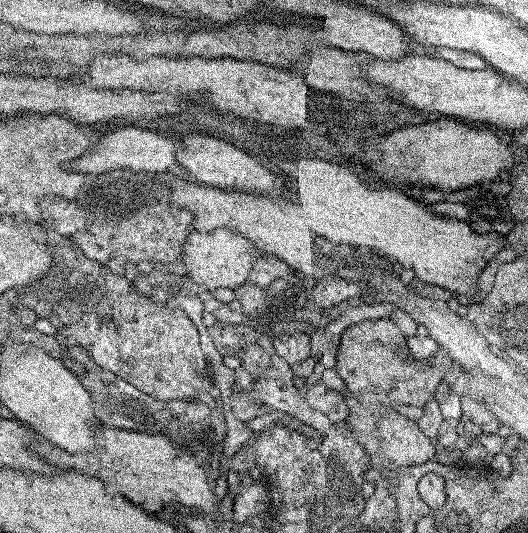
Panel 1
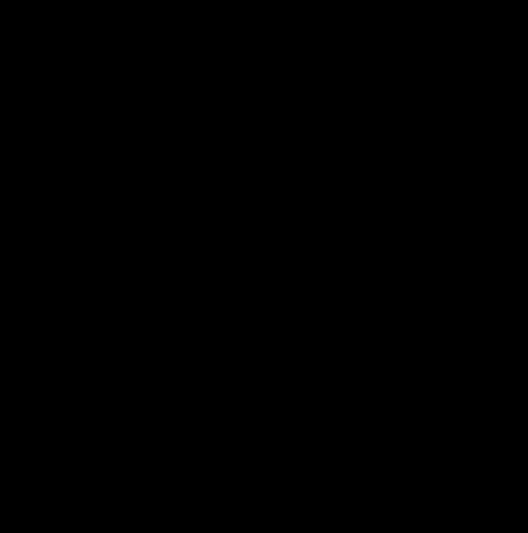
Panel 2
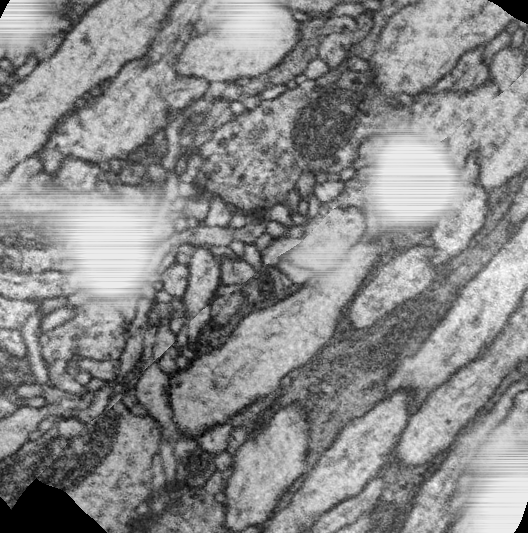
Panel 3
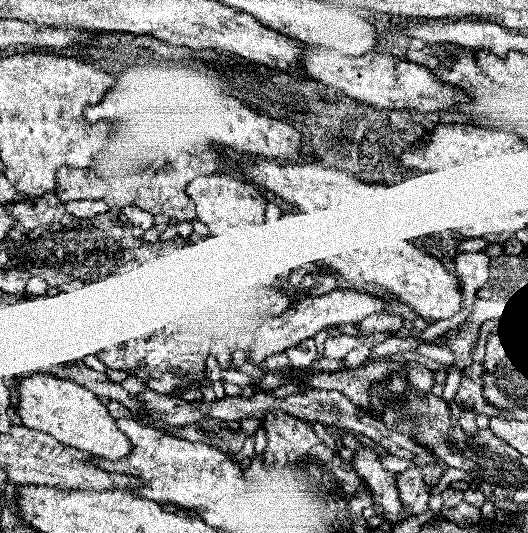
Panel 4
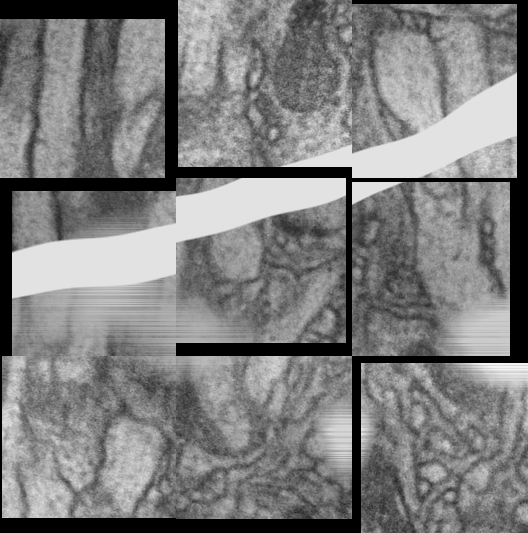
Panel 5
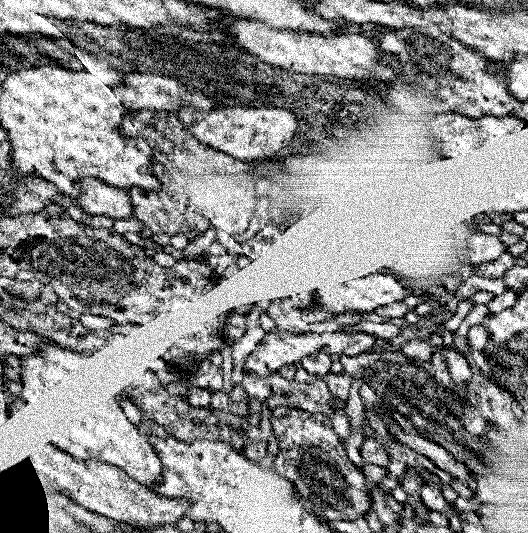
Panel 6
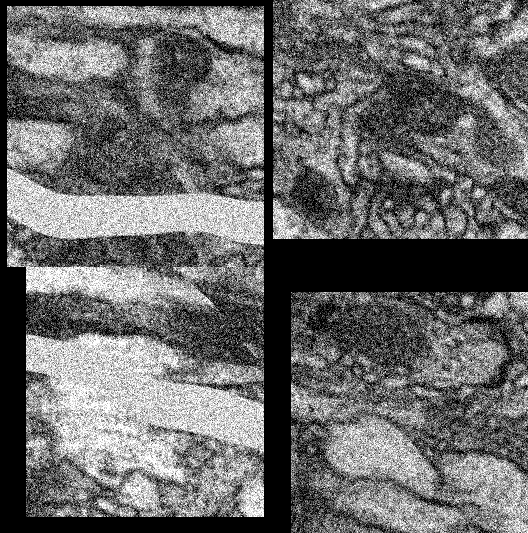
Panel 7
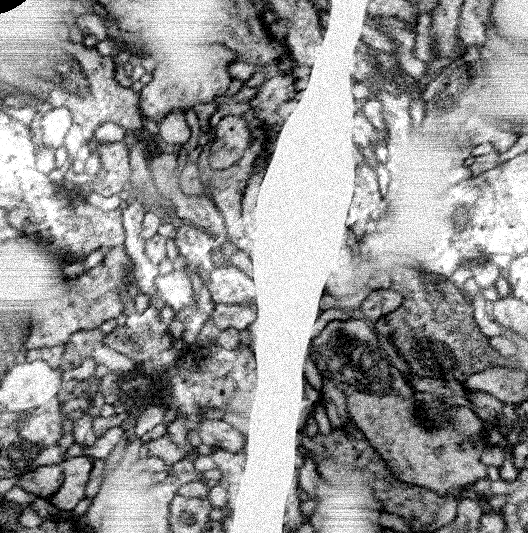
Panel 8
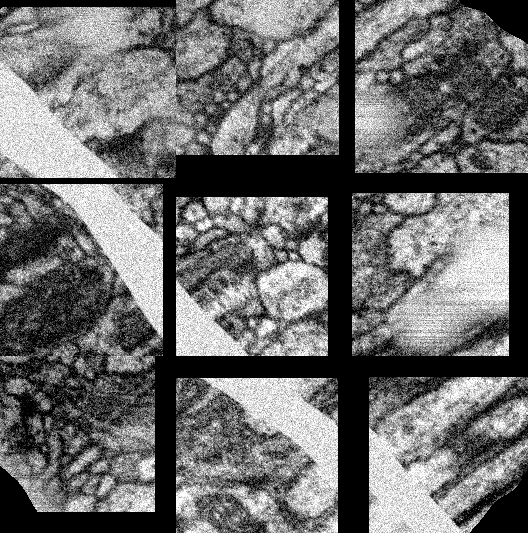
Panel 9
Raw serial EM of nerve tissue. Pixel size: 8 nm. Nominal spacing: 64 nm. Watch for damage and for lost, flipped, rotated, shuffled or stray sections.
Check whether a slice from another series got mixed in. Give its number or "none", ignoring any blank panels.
8

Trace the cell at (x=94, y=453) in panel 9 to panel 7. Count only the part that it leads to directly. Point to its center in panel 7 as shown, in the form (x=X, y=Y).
(x=223, y=246)

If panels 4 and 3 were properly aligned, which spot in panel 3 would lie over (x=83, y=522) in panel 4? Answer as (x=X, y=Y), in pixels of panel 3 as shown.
(x=127, y=5)

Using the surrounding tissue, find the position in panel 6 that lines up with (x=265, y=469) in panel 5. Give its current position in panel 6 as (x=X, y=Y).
(x=454, y=309)

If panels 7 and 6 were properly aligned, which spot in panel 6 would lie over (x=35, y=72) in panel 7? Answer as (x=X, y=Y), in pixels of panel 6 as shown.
(x=272, y=63)

